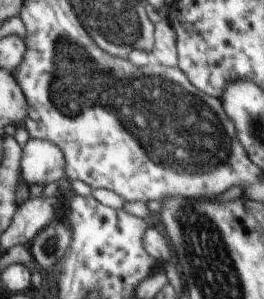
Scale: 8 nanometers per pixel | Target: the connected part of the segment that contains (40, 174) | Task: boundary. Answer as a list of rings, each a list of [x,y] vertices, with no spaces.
[[[29,139],[22,149],[20,170],[29,187],[57,182],[66,176],[64,152],[52,140]]]

